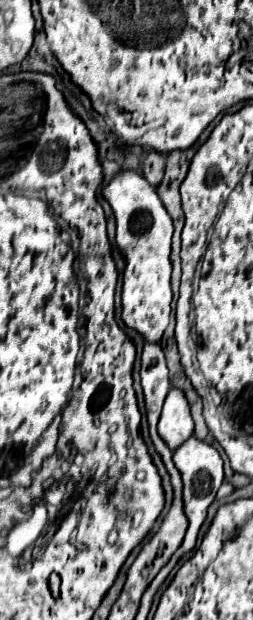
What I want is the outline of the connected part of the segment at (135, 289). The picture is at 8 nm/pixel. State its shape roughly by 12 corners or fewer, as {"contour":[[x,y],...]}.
{"contour":[[140,173],[102,191],[126,255],[122,321],[168,327],[172,219]]}

